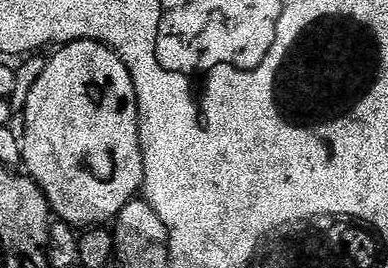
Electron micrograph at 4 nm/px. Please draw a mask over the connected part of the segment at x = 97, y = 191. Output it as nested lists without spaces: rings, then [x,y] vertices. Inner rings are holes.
[[[77,39],[74,43],[59,46],[51,55],[54,56],[49,56],[46,59],[44,73],[40,73],[36,85],[32,85],[32,93],[28,93],[28,105],[24,112],[26,136],[24,133],[20,139],[22,146],[21,166],[24,168],[25,174],[29,175],[38,184],[38,188],[46,194],[46,199],[50,202],[51,212],[61,222],[69,223],[75,229],[90,229],[95,225],[106,225],[118,216],[120,209],[124,209],[124,205],[131,203],[142,191],[144,157],[140,149],[138,102],[136,101],[136,89],[132,81],[132,73],[128,73],[128,65],[124,65],[124,61],[120,61],[120,57],[113,49],[91,39]]]

